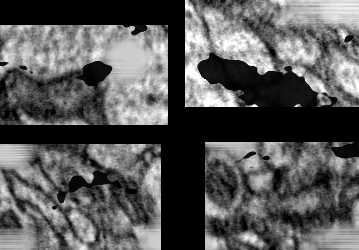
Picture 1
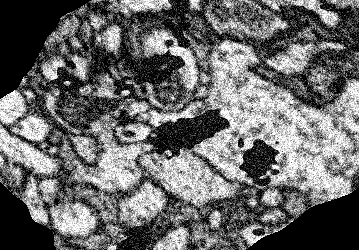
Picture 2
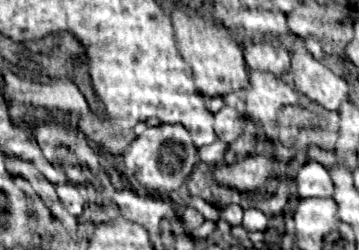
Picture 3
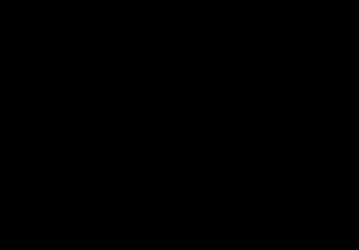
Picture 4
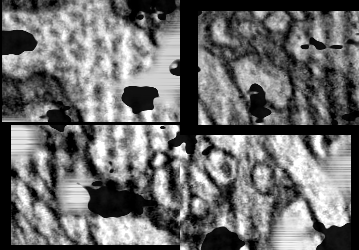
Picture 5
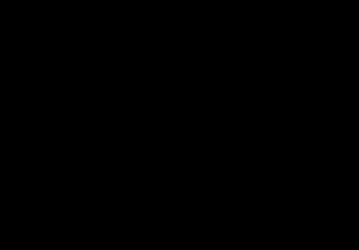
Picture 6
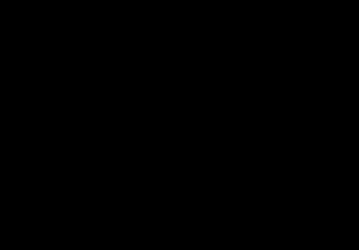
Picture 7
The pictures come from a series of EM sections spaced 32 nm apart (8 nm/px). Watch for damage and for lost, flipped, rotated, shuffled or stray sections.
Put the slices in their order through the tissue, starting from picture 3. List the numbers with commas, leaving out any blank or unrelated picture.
3, 1, 2, 5

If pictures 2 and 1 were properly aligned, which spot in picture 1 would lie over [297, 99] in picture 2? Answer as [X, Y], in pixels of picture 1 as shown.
[99, 96]

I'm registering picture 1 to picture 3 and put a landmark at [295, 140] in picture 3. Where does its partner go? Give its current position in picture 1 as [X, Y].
[350, 169]

